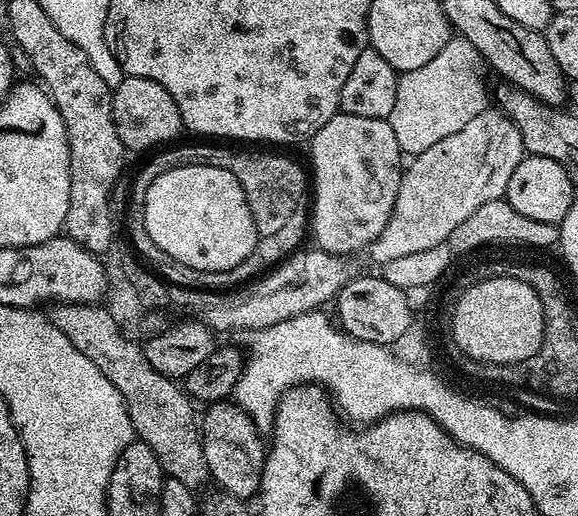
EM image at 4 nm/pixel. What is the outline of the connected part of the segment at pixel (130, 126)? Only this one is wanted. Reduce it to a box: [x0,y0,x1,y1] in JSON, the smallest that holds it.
[111,76,184,150]

